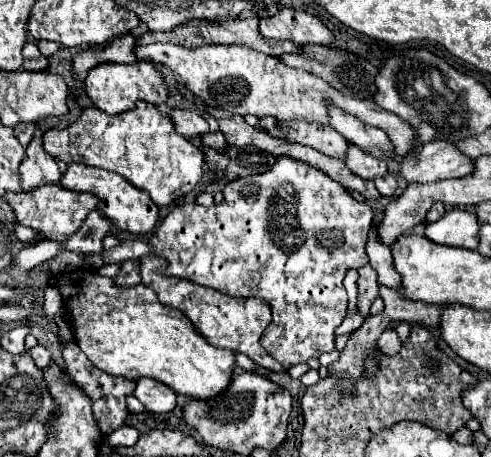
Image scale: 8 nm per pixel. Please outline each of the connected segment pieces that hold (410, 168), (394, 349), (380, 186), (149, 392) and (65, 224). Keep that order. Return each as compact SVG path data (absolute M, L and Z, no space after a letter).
M433 140L405 156L401 174L407 182L427 184L445 178L465 178L473 174L473 160L451 142Z
M387 328L387 330L381 334L381 338L379 338L377 344L381 346L381 352L383 352L383 354L389 354L389 356L397 354L399 348L401 348L401 340L399 340L399 336L397 336L397 332L395 332L393 328Z
M387 172L387 176L379 176L379 178L375 178L375 180L373 180L373 184L375 184L375 188L379 190L379 194L381 194L381 196L387 196L387 198L395 196L397 180L395 180L395 176L393 176L391 172Z
M139 378L135 396L149 414L167 414L177 406L177 394L151 378Z
M59 182L33 188L31 192L7 192L5 200L15 210L15 216L17 216L19 224L29 226L29 228L41 232L45 238L61 242L61 244L67 242L69 236L75 234L81 228L81 224L85 222L87 214L91 210L95 210L97 204L99 204L97 196L81 194L81 192L75 192L75 190L67 190Z

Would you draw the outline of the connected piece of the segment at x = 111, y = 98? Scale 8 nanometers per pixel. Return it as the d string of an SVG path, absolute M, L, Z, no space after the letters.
M139 60L135 64L99 64L95 68L91 68L91 72L85 78L85 94L89 96L89 100L93 102L95 108L99 108L105 114L121 114L127 112L131 108L135 108L135 104L139 100L149 102L153 106L159 106L167 100L167 84L163 82L159 70L155 70L155 66L147 60Z

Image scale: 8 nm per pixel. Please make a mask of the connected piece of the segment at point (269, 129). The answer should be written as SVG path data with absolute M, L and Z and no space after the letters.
M261 118L259 128L265 130L271 136L285 138L289 142L297 142L303 146L311 146L327 156L345 158L347 152L347 140L335 132L331 126L317 126L317 124L307 124L305 120L289 120L289 122L279 122L275 118Z

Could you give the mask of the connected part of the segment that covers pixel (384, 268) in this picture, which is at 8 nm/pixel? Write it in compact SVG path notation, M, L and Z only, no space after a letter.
M375 226L369 230L369 242L367 242L367 256L369 256L369 264L371 268L377 272L379 276L379 284L399 290L399 274L395 272L393 266L393 256L391 256L391 248L379 244Z

